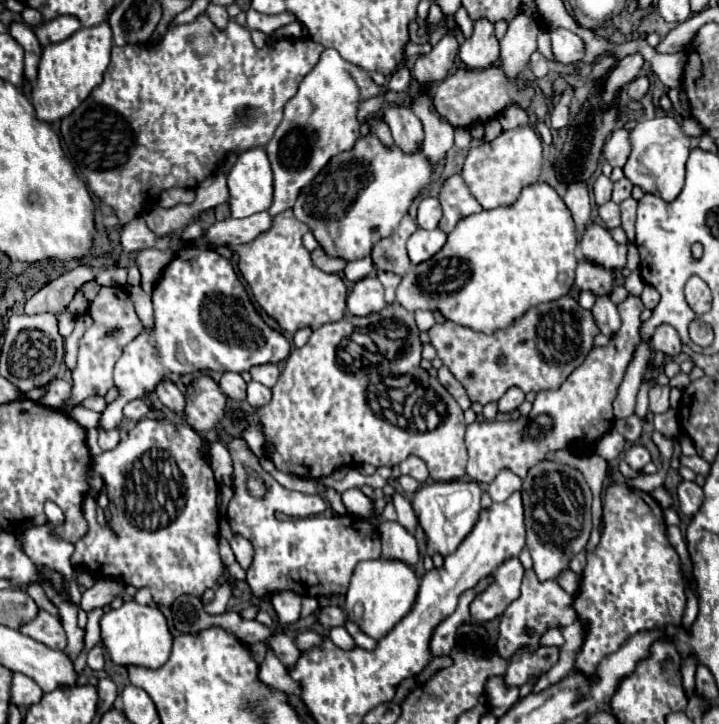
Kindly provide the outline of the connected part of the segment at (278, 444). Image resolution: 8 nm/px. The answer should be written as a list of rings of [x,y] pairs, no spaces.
[[[342,318],[338,322],[330,322],[312,332],[310,340],[302,348],[294,348],[286,358],[284,370],[276,386],[272,388],[272,400],[266,406],[256,408],[254,412],[246,412],[244,418],[250,426],[262,424],[266,454],[272,460],[274,468],[284,474],[296,474],[300,478],[322,478],[330,476],[336,468],[356,468],[364,462],[372,466],[396,466],[408,456],[418,456],[426,462],[430,470],[430,478],[436,482],[450,482],[466,476],[466,460],[468,452],[464,446],[464,410],[442,386],[436,388],[436,394],[444,398],[444,406],[448,406],[448,418],[444,418],[444,426],[440,430],[432,430],[432,434],[408,434],[408,430],[400,430],[400,426],[392,426],[392,422],[384,422],[384,418],[376,418],[372,410],[368,410],[368,382],[372,378],[364,378],[364,374],[344,374],[340,366],[336,366],[336,342],[344,338],[344,334],[352,334],[356,322],[352,318]]]

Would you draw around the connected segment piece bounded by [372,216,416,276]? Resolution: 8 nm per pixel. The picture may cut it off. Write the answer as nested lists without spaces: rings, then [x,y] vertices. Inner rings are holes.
[[[404,216],[400,222],[398,232],[392,238],[380,240],[372,250],[372,262],[382,272],[392,272],[398,276],[404,276],[412,264],[406,252],[406,240],[416,230],[416,224],[410,216]]]

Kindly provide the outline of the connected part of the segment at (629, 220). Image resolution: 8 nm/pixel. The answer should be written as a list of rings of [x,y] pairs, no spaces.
[[[626,198],[620,204],[622,210],[622,228],[626,230],[626,236],[630,242],[634,242],[634,220],[636,220],[636,200],[634,198]]]

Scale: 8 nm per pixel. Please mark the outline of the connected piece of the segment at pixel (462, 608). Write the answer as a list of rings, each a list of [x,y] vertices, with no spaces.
[[[486,576],[482,578],[474,588],[466,590],[462,596],[460,596],[460,604],[456,608],[456,612],[452,616],[448,616],[444,622],[438,624],[438,628],[434,630],[434,636],[432,636],[432,642],[430,642],[430,648],[432,648],[432,654],[434,656],[446,656],[452,652],[452,648],[456,646],[456,632],[458,632],[458,626],[464,624],[464,622],[470,622],[470,612],[468,612],[468,606],[470,602],[482,592],[488,588],[488,584],[494,582],[494,576]]]

